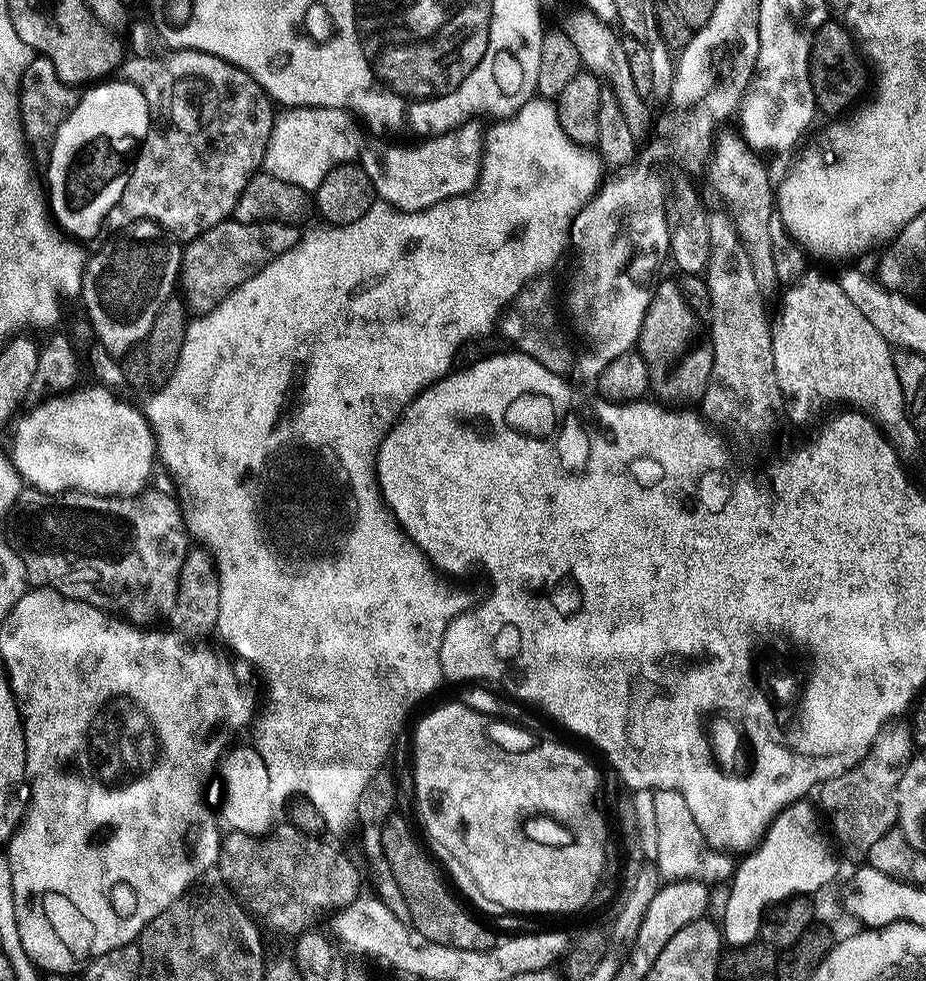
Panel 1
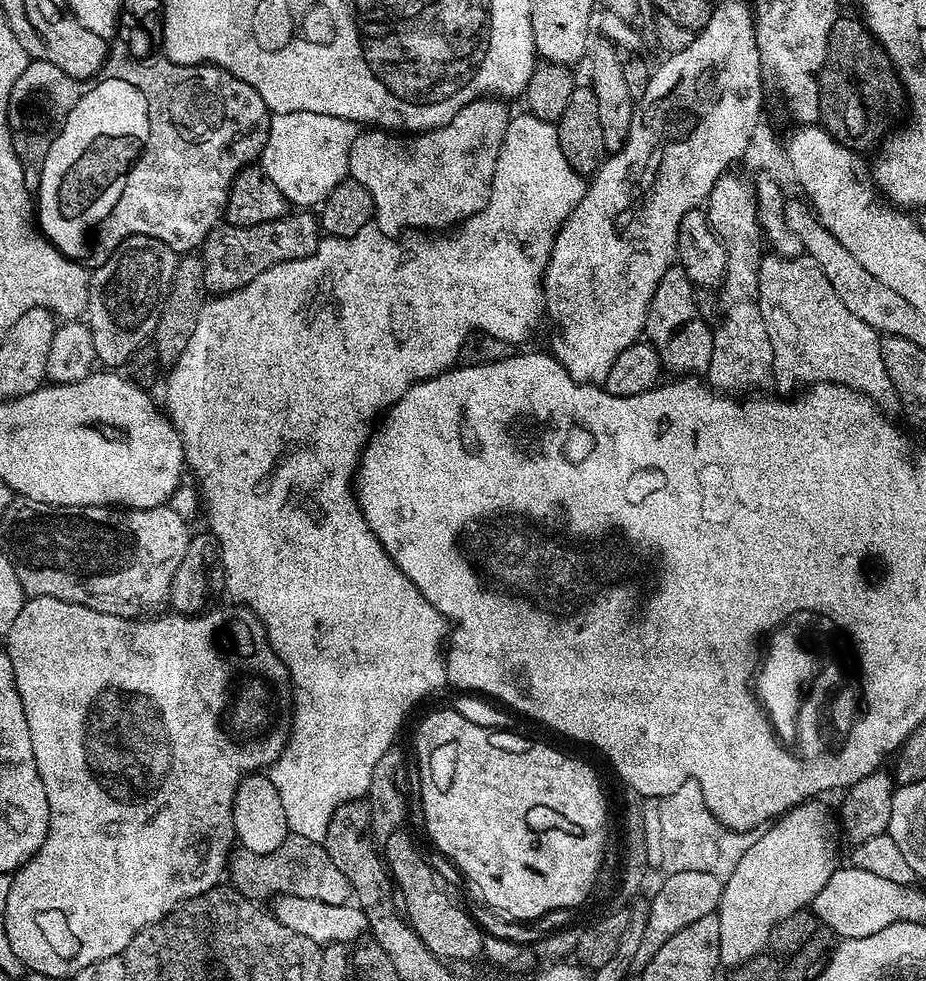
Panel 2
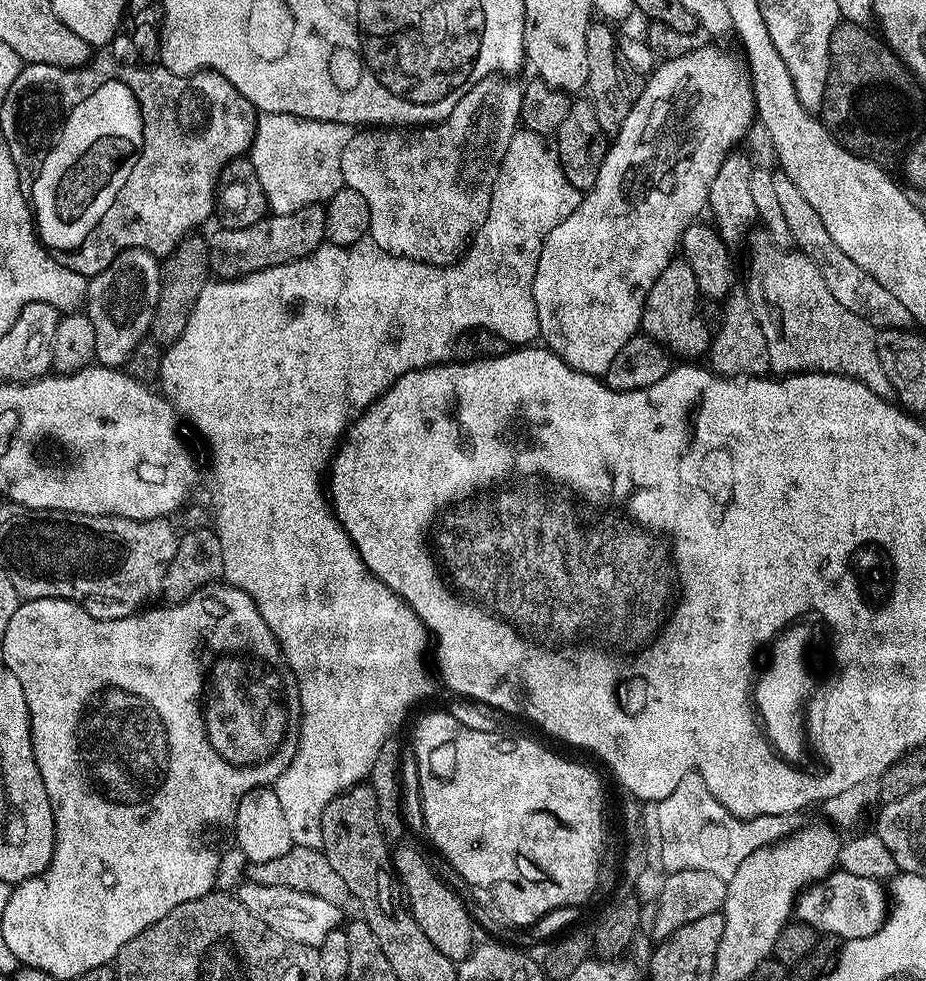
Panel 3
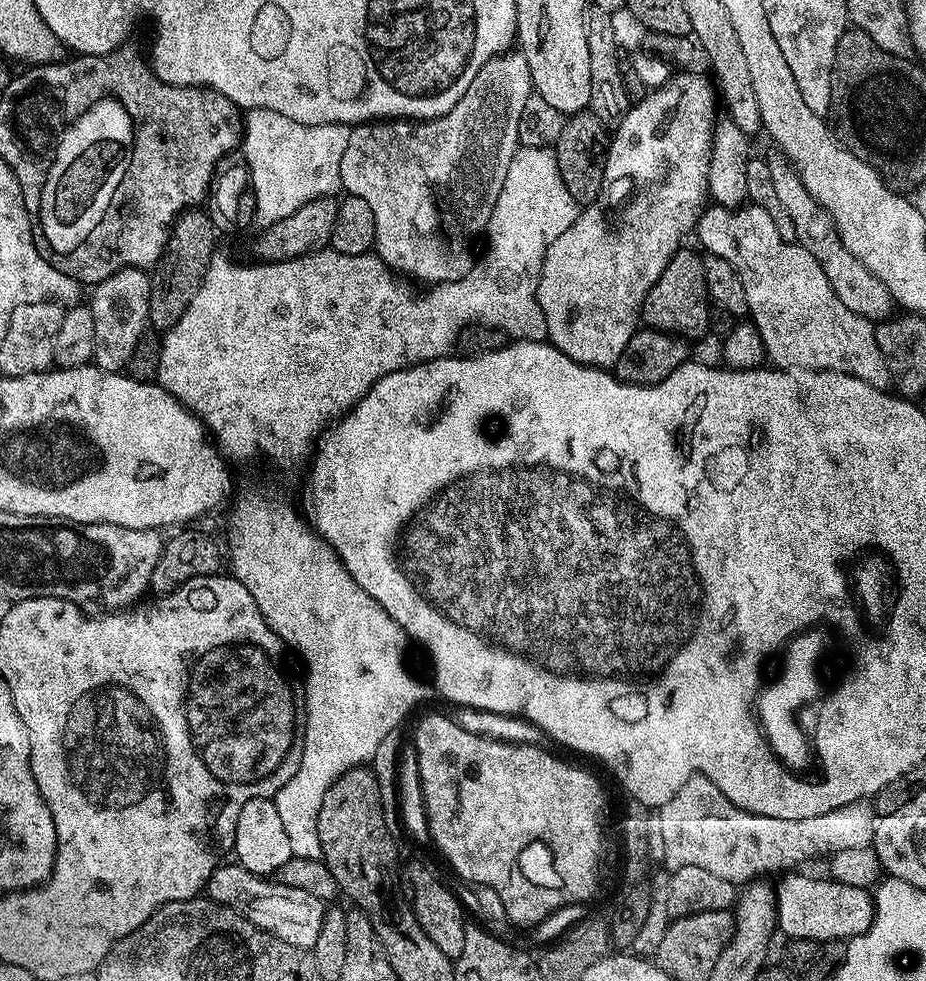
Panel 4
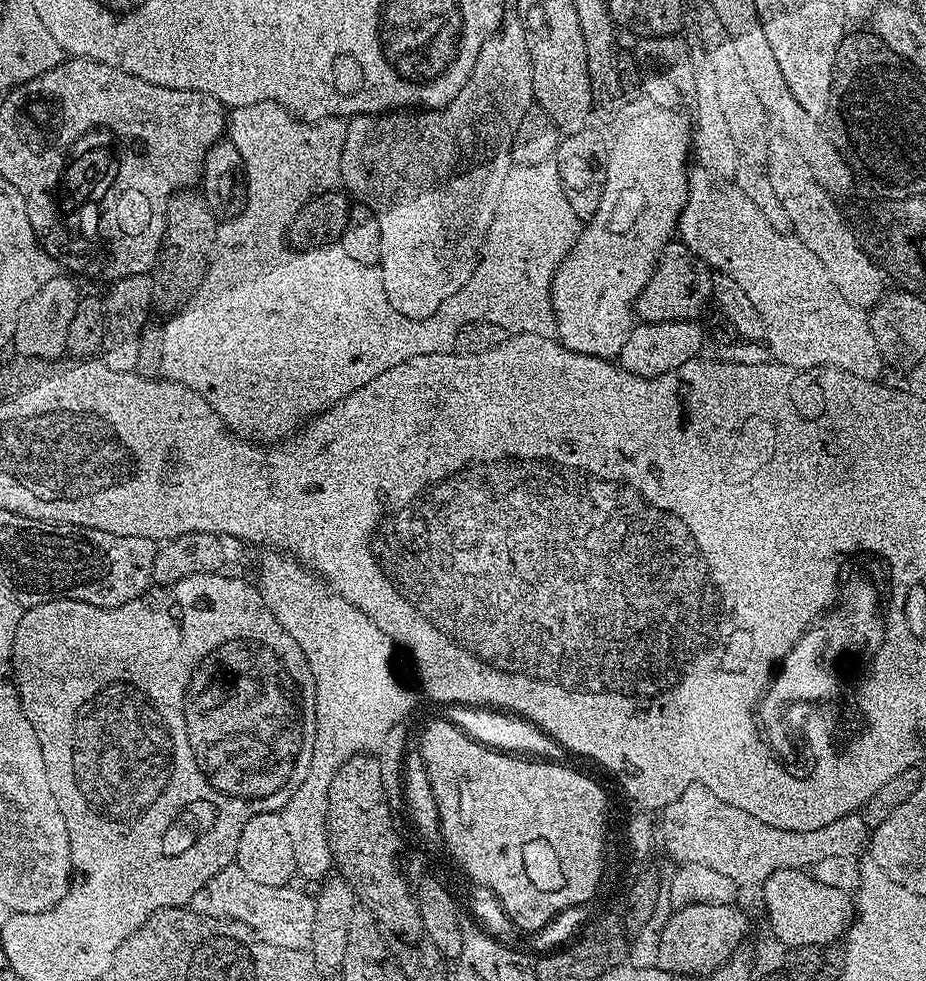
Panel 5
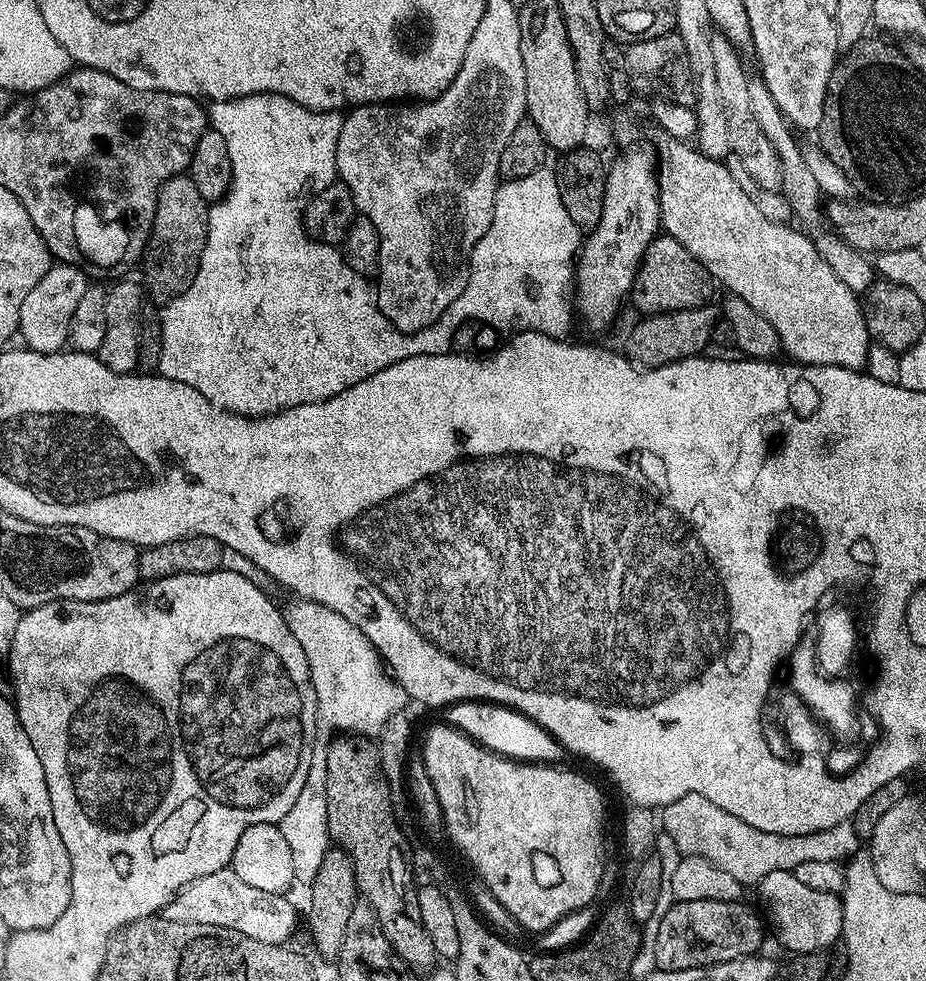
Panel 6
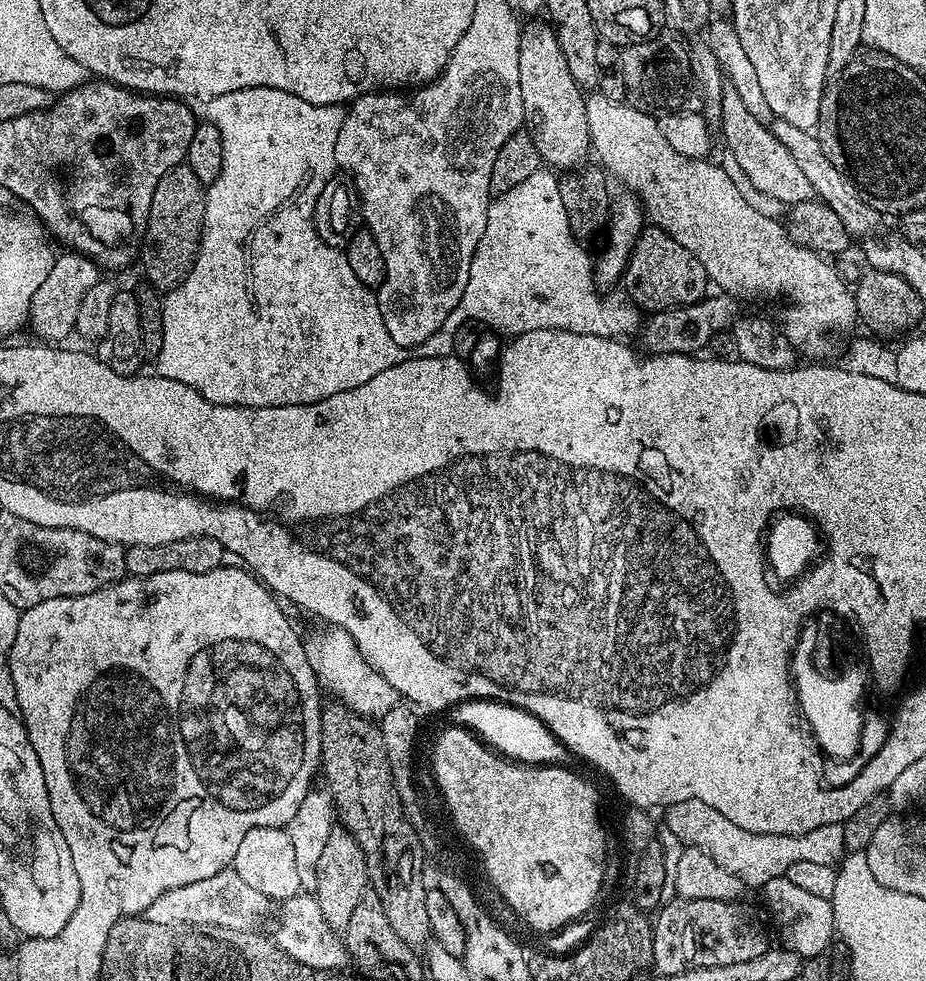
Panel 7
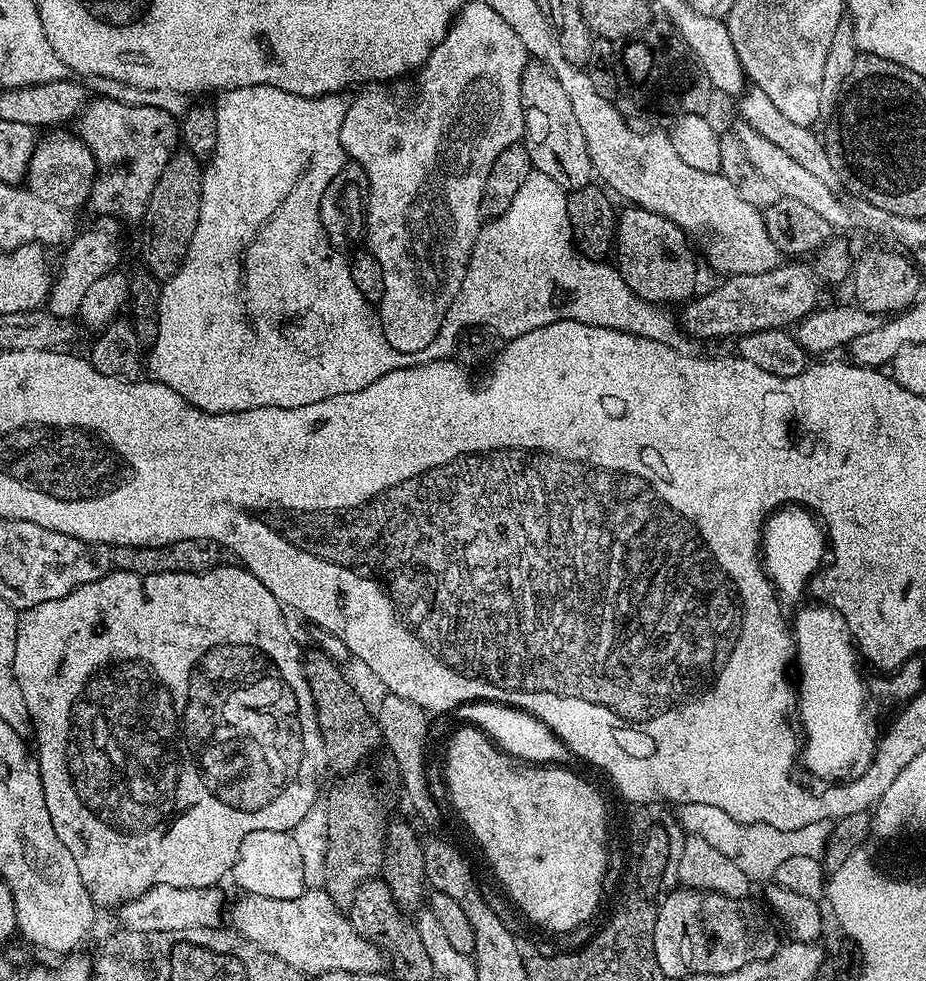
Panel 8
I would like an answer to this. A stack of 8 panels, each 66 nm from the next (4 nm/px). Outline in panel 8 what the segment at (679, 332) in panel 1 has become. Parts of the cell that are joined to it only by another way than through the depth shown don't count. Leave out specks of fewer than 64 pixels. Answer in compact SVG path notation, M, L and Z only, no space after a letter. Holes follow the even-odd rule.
M628 206L625 209L616 221L614 260L626 286L630 286L640 300L661 306L679 305L693 299L698 292L696 256L688 249L689 237L686 233L673 220L662 218L645 208Z

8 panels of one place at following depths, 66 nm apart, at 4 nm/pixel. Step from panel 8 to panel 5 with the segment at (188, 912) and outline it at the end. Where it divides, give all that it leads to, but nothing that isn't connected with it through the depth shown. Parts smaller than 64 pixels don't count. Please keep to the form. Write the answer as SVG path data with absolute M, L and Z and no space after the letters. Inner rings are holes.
M233 862L218 870L218 874L214 874L214 878L210 878L198 894L194 894L190 907L203 916L242 922L266 942L274 942L274 946L307 949L312 943L316 902L311 895L292 887L262 886L262 882L254 882L254 878L247 876L246 870Z

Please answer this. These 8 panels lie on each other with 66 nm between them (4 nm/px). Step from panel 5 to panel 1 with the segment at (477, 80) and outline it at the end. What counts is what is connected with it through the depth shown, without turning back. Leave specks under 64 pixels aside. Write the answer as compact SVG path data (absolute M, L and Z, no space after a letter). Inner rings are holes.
M479 123L461 124L440 136L412 142L416 144L376 144L359 153L358 163L385 205L402 212L421 212L443 200L467 196L479 184L486 132L476 124Z

